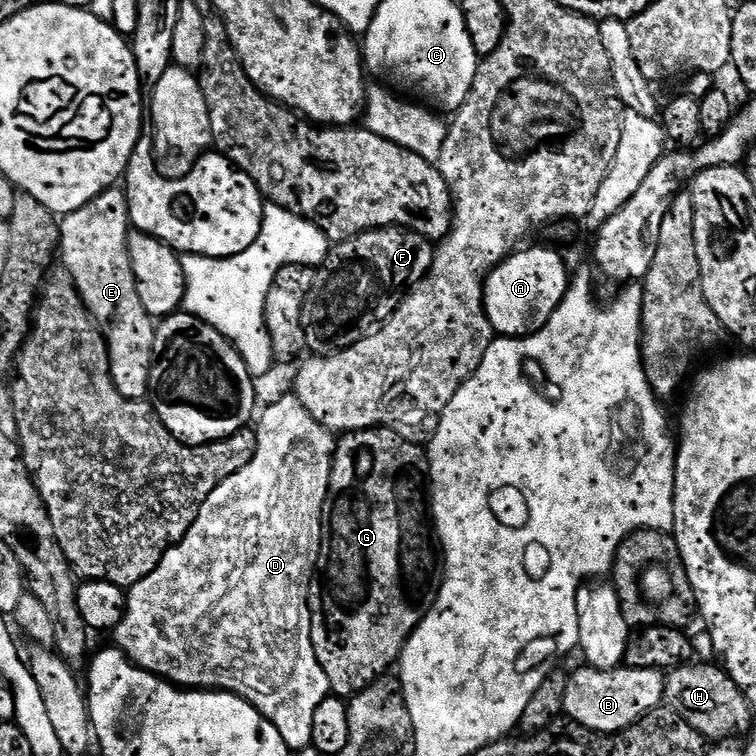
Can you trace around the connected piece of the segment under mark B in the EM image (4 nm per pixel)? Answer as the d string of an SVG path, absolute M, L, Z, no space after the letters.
M581 666L568 677L563 715L576 724L586 726L592 732L624 732L631 724L637 724L647 712L652 712L665 703L665 679L665 673L659 668L642 670L621 666L601 670Z

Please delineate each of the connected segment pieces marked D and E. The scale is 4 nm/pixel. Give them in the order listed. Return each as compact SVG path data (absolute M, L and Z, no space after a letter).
M294 394L288 395L280 402L270 406L265 412L259 413L258 423L255 425L256 453L254 458L238 474L230 474L226 482L222 482L206 498L202 510L198 510L198 518L194 518L194 526L190 526L182 542L175 544L170 551L158 562L158 566L142 582L127 589L128 605L124 611L122 622L114 629L115 647L119 648L133 664L145 668L169 680L177 688L189 690L215 690L218 692L232 692L250 702L262 713L271 724L282 734L282 742L286 742L289 750L312 747L314 734L314 710L330 694L326 670L318 662L314 654L312 641L312 611L308 605L308 592L312 589L312 582L316 574L316 560L320 556L320 546L324 539L324 506L328 503L328 487L332 473L332 455L336 452L337 437L328 431L328 427L319 424L302 406L302 402Z
M120 186L107 188L102 194L98 194L98 198L90 198L86 206L60 220L58 260L70 274L85 310L106 333L108 370L112 374L114 386L118 386L118 394L131 400L143 400L149 395L148 379L152 373L157 321L146 310L146 306L142 306L142 298L138 298L138 282L134 278L134 266L128 253L129 231L130 206L127 191Z

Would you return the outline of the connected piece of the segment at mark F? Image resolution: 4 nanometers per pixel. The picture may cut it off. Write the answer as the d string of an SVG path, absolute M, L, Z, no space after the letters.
M375 228L339 241L316 268L314 286L302 306L307 351L331 356L341 348L357 344L362 330L369 327L368 320L389 320L401 298L427 276L433 255L433 241L407 228Z

